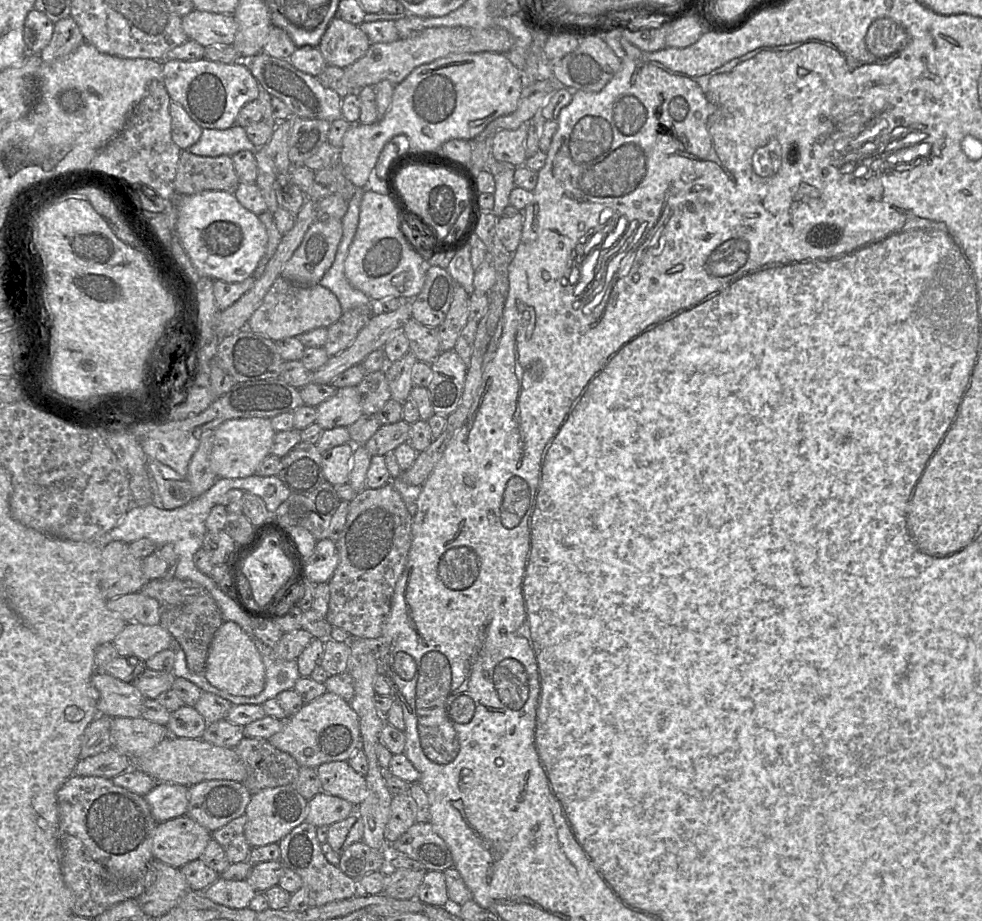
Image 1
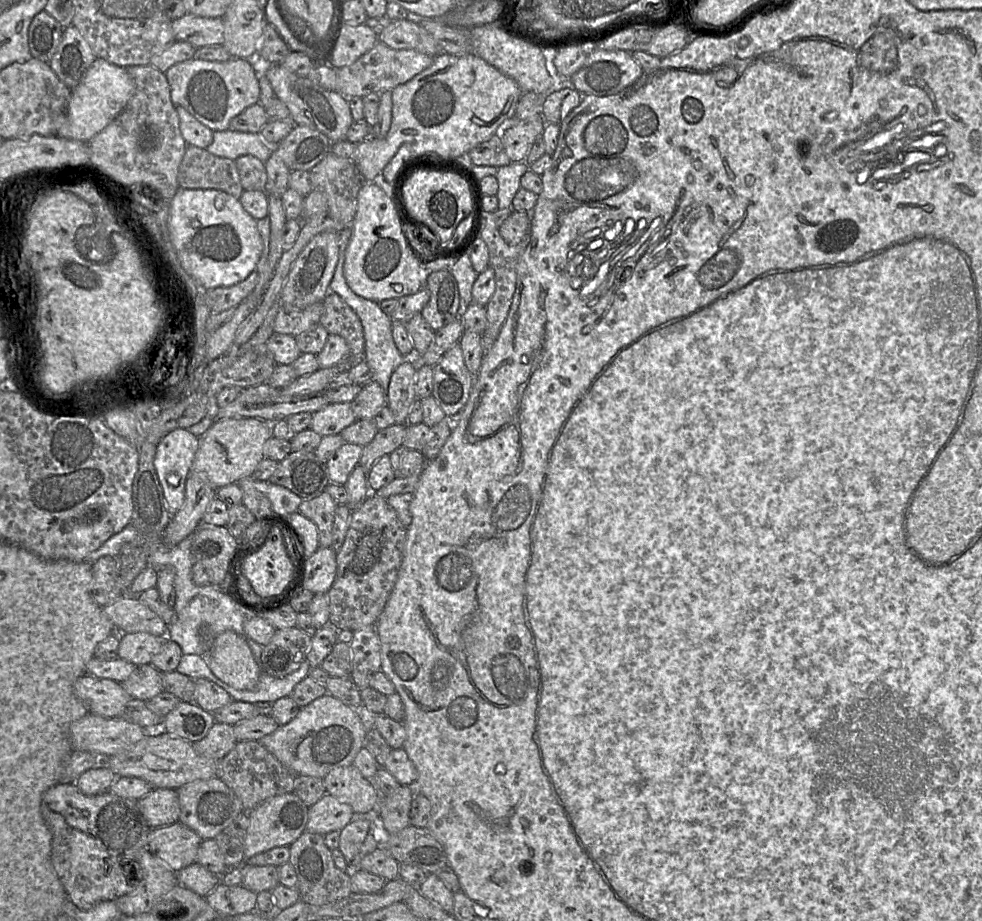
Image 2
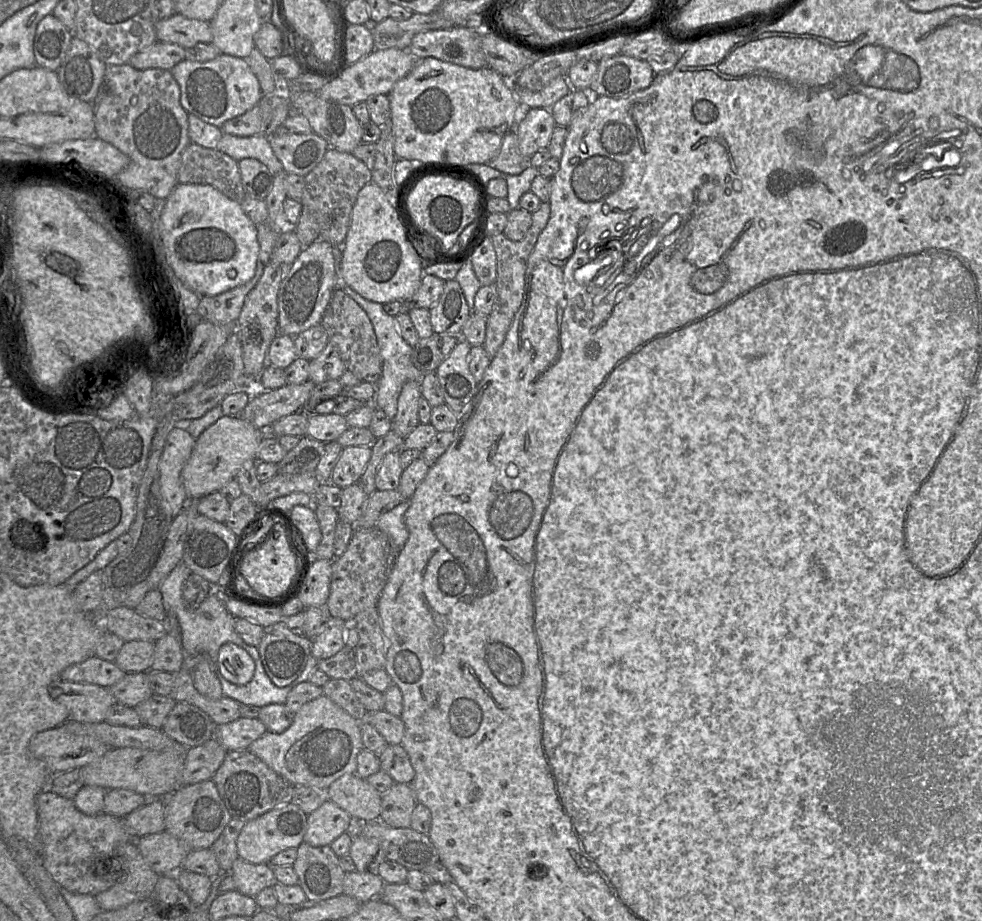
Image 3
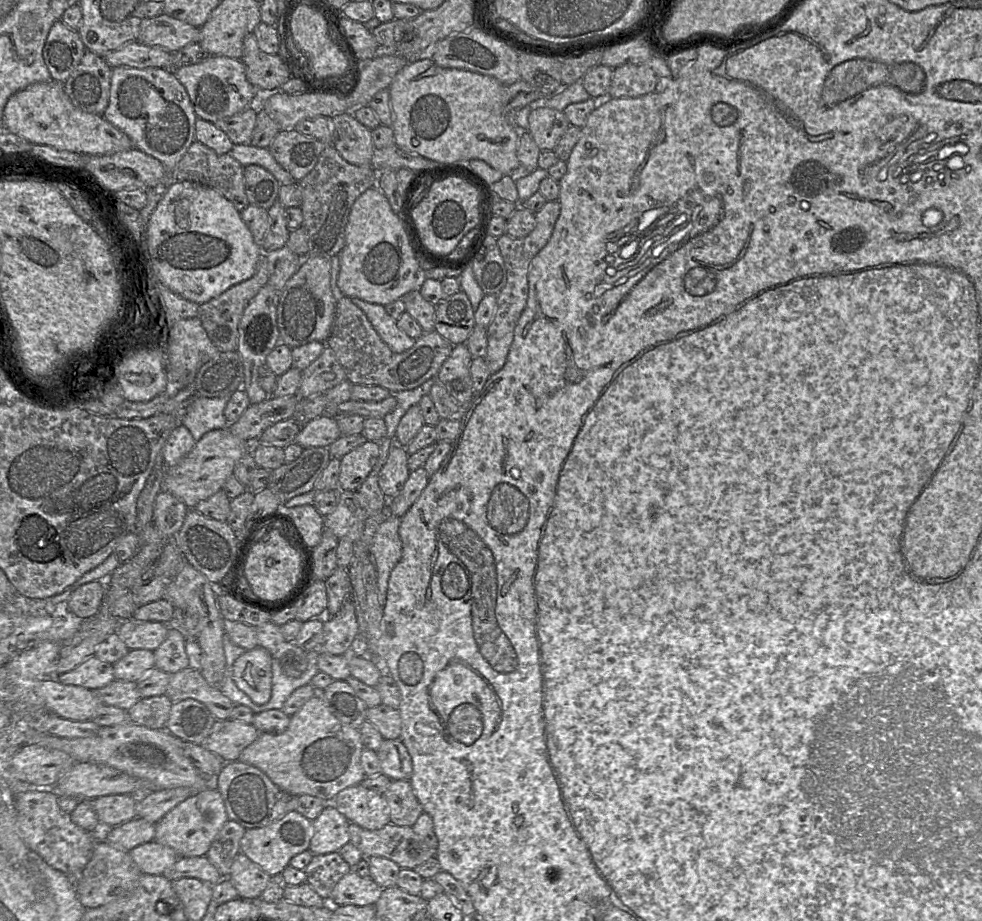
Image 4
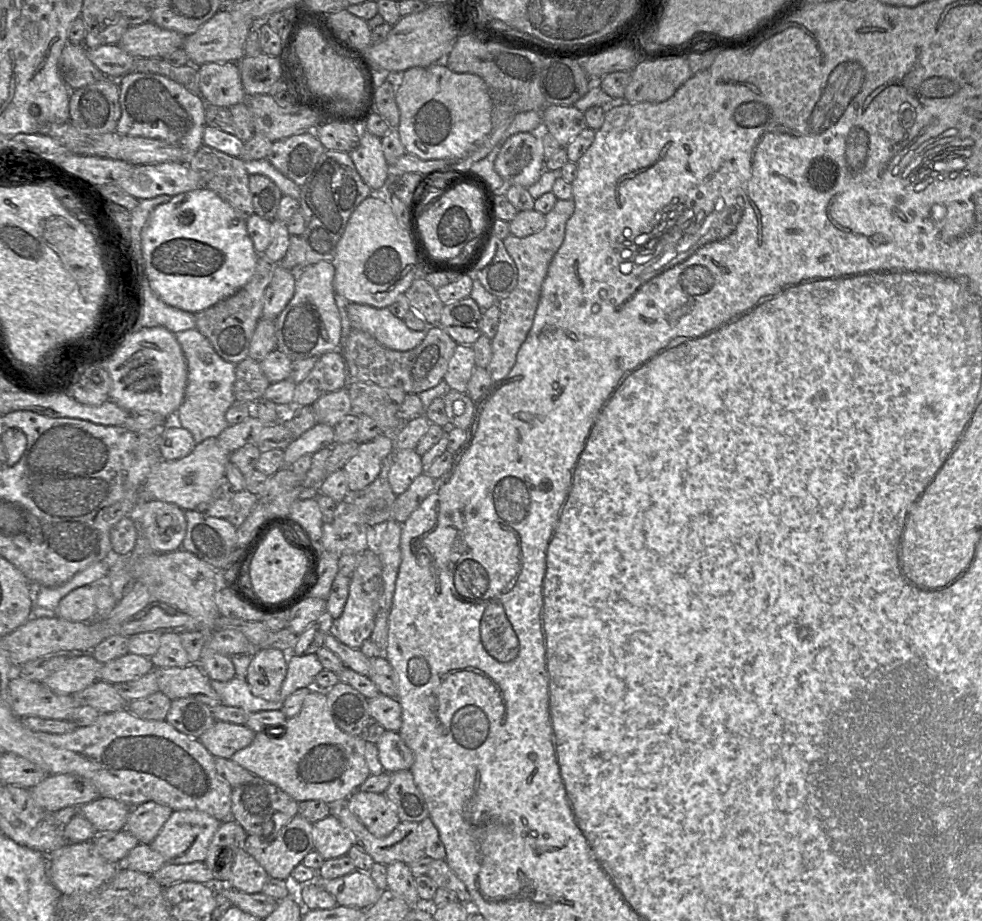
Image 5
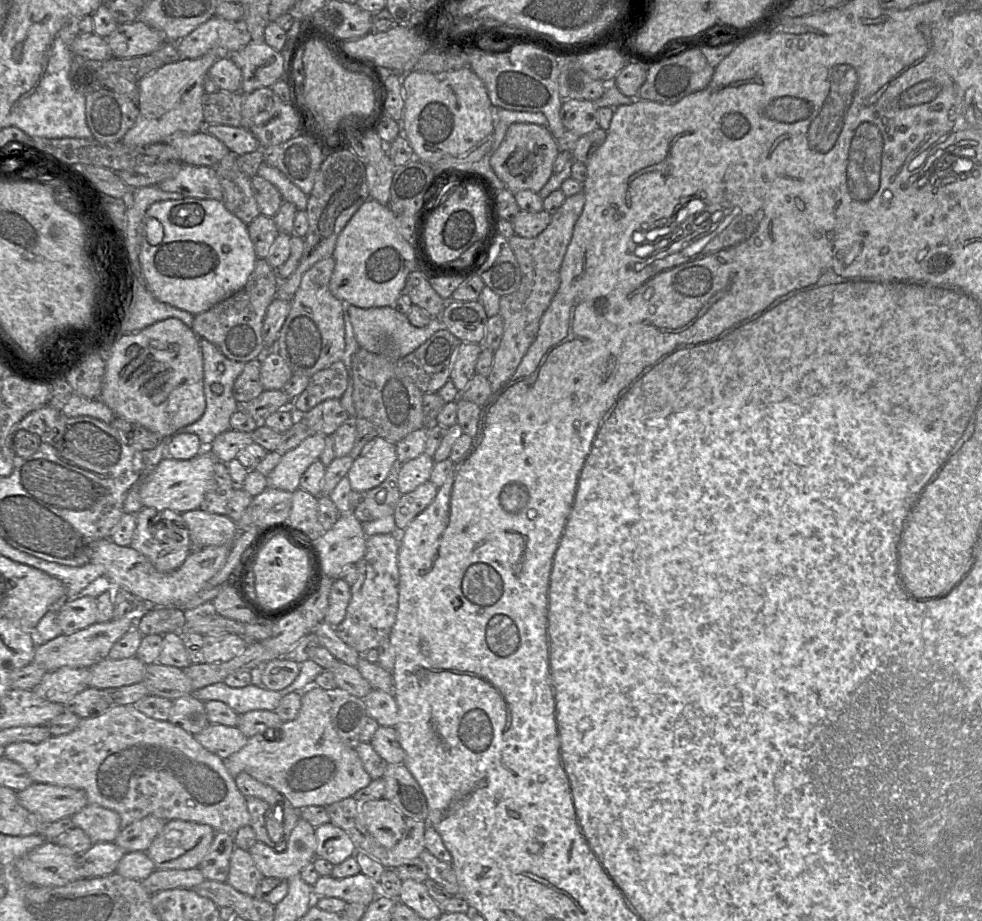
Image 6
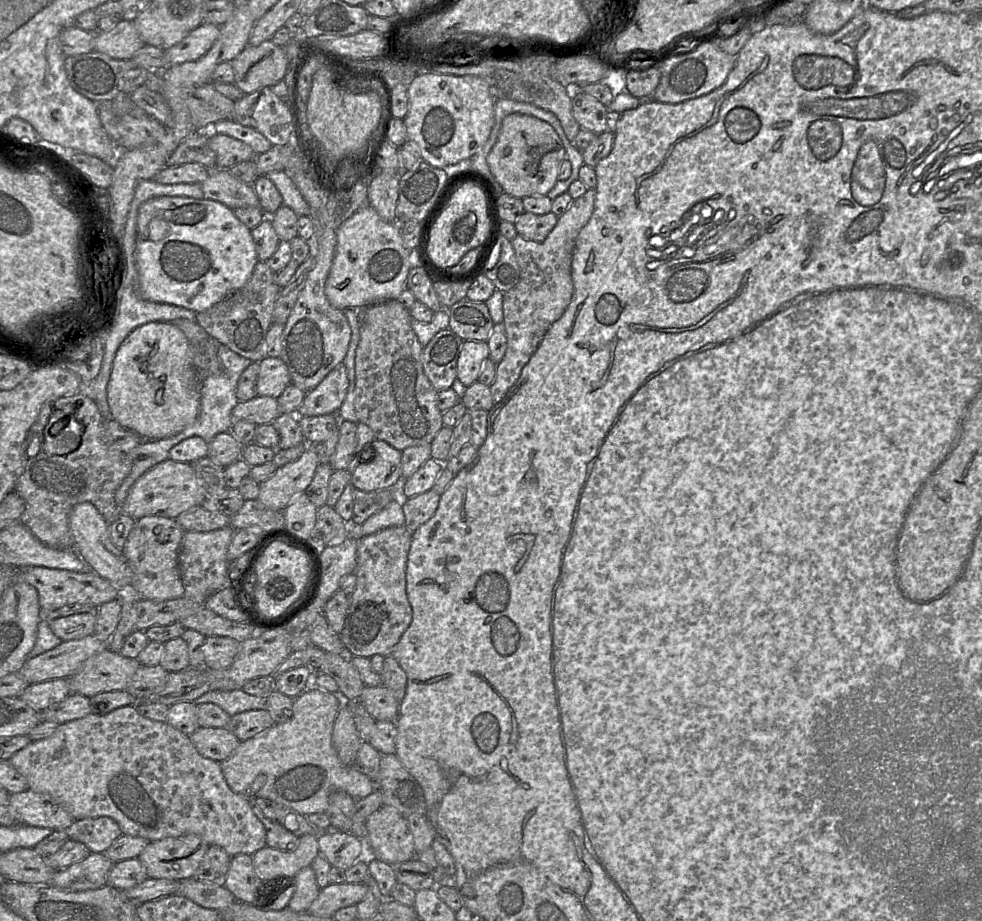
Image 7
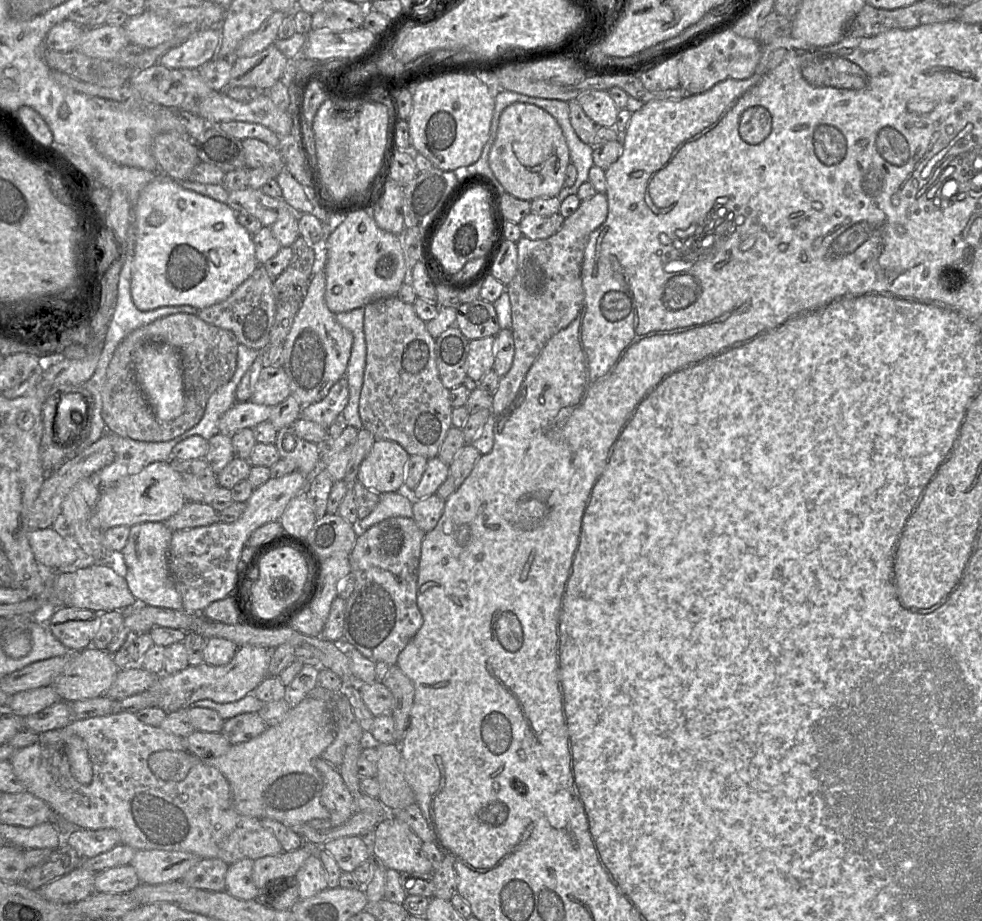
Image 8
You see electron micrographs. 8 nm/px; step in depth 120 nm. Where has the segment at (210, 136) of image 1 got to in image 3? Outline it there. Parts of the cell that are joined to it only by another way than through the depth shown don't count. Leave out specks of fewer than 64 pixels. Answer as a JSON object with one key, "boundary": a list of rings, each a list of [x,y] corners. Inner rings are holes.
{"boundary":[[[223,133],[217,150],[236,161],[245,158],[257,159],[266,165],[272,174],[283,173],[282,164],[271,148],[269,137],[265,135],[242,137]]]}

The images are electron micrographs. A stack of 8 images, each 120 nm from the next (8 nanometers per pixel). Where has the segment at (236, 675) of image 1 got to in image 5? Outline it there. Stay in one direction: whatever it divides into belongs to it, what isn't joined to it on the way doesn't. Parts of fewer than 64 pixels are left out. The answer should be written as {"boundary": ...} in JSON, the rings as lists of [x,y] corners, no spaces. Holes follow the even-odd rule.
{"boundary":[[[260,649],[251,657],[246,680],[253,695],[267,701],[278,699],[287,674],[288,653]]]}

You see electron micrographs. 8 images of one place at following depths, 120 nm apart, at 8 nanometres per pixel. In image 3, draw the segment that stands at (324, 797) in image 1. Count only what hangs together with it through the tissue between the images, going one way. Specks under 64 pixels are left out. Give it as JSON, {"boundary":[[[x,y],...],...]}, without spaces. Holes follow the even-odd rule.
{"boundary":[[[328,798],[308,814],[307,831],[304,842],[319,847],[330,844],[345,832],[350,832],[355,826],[355,820],[345,810]]]}

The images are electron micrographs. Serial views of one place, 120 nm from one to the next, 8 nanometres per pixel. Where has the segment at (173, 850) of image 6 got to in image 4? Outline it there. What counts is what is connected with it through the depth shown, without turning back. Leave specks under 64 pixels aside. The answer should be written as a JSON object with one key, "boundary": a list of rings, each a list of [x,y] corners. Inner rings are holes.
{"boundary":[[[212,784],[192,794],[169,811],[156,824],[155,841],[172,848],[179,857],[206,856],[211,844],[228,820],[222,797]]]}

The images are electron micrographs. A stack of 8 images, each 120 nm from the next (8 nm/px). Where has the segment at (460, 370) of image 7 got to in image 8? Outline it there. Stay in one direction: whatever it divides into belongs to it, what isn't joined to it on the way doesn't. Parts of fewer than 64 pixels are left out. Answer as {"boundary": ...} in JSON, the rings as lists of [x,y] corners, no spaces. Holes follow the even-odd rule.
{"boundary":[[[489,336],[470,340],[466,358],[466,373],[474,382],[479,383],[483,376],[493,368],[495,337]]]}

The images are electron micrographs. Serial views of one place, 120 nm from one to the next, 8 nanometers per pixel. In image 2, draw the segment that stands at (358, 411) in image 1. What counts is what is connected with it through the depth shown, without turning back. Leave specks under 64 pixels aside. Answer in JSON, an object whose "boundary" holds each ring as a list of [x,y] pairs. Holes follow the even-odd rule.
{"boundary":[[[329,403],[312,414],[310,429],[322,437],[336,435],[356,420],[351,403]]]}

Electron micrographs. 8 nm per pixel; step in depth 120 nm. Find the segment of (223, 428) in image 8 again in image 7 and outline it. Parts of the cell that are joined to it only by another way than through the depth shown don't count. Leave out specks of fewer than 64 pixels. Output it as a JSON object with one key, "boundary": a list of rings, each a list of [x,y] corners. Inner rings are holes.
{"boundary":[[[255,396],[248,401],[238,402],[232,409],[234,421],[245,420],[256,425],[272,423],[280,415],[276,398]]]}

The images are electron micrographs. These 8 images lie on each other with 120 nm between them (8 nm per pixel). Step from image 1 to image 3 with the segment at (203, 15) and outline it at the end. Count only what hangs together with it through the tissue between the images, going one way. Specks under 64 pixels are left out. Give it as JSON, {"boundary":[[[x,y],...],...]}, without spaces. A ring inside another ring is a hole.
{"boundary":[[[174,14],[159,19],[156,24],[157,41],[175,43],[189,49],[198,43],[211,44],[213,34],[210,22]]]}

